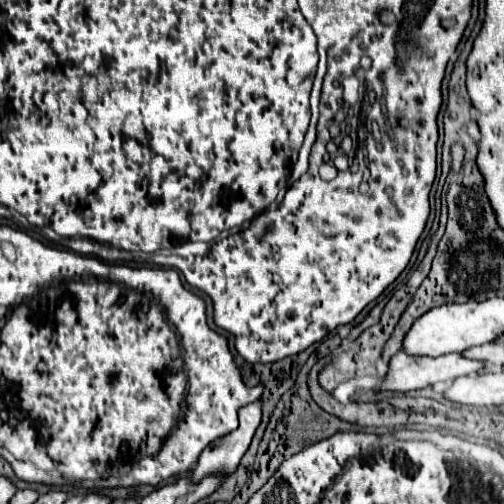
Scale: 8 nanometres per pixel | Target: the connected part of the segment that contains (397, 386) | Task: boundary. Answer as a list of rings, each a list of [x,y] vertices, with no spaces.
[[[403,351],[395,353],[389,361],[389,371],[385,375],[385,379],[375,387],[377,393],[385,393],[385,391],[397,391],[397,393],[407,393],[413,389],[423,389],[435,383],[445,383],[445,381],[453,381],[455,377],[467,375],[471,371],[481,369],[483,363],[481,361],[471,361],[471,359],[463,359],[459,353],[451,353],[451,355],[443,355],[443,357],[435,357],[435,359],[419,359],[419,357],[411,357]]]

